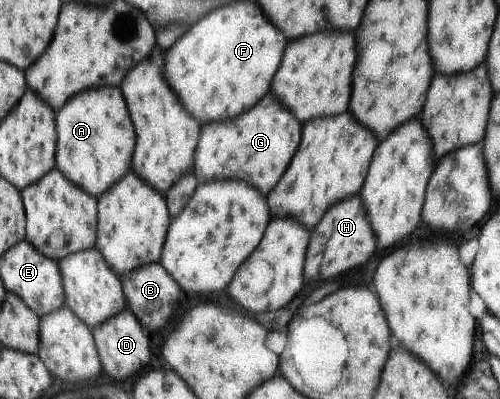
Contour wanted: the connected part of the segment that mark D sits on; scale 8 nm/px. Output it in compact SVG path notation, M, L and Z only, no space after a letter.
M129 309L116 313L114 317L104 321L96 329L91 329L91 332L102 364L104 377L108 373L114 379L126 379L150 361L148 331L140 325L136 316Z

